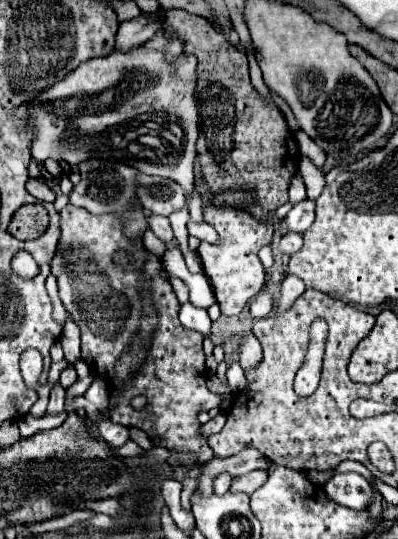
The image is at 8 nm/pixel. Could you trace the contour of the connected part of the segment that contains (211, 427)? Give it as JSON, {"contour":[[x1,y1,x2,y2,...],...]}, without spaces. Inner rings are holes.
{"contour":[[218,413,214,419,210,419,206,425,202,425,204,437,208,437,208,435,212,435,212,433,218,433,218,431,224,427,224,421,226,421,226,415,224,415,224,413]]}

